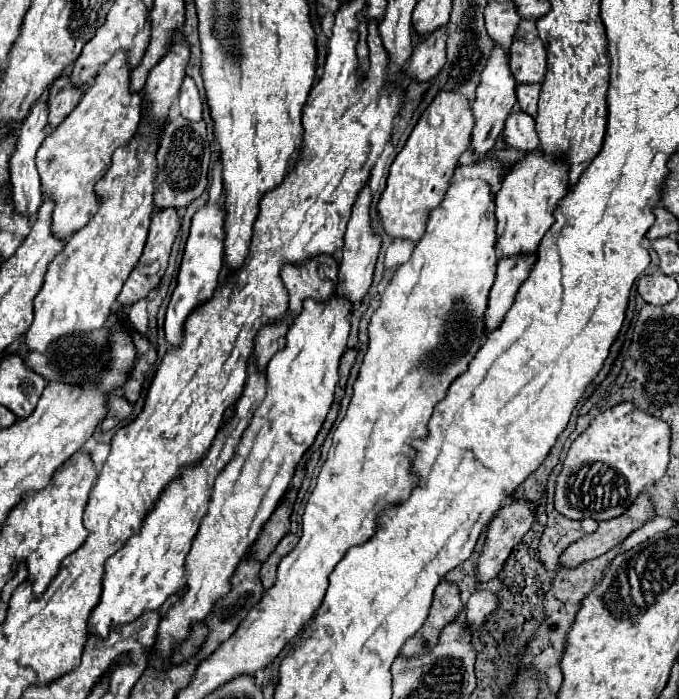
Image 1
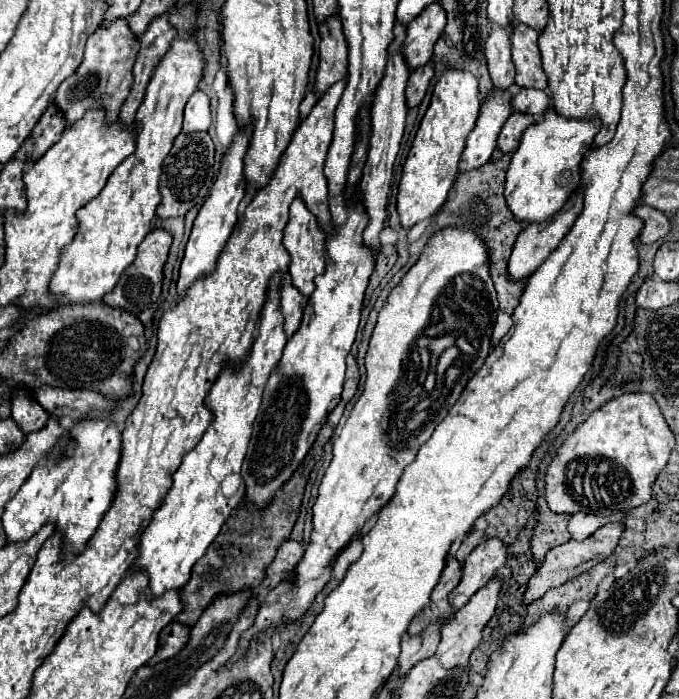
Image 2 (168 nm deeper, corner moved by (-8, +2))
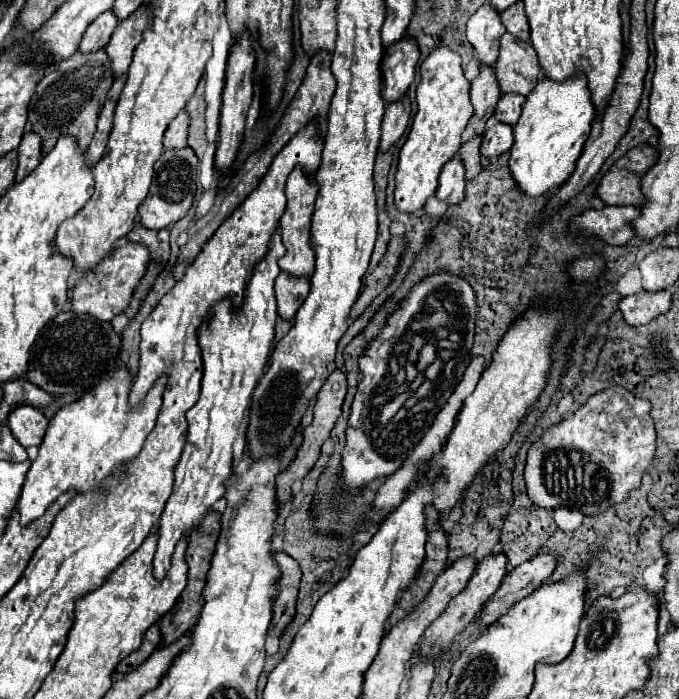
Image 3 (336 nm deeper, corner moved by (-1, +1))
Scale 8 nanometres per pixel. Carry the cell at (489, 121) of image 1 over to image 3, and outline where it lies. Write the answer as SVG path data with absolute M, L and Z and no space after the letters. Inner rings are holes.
M454 158L450 160L442 172L440 172L440 186L436 190L436 196L446 200L448 204L456 204L462 200L464 196L464 184L466 184L466 178L464 178L464 162L462 158Z

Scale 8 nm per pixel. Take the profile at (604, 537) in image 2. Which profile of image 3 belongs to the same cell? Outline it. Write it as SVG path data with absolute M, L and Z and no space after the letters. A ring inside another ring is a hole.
M536 554L528 562L508 572L502 580L500 590L484 604L482 624L496 622L496 618L500 618L500 614L506 614L506 610L510 610L514 602L532 594L540 584L546 582L548 576L552 576L556 564L558 558L554 558L552 554Z

